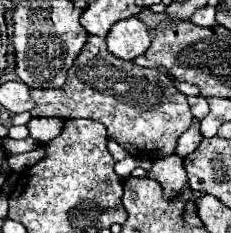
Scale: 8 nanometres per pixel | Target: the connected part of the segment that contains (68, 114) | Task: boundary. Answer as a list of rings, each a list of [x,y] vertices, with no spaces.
[[[89,35],[81,53],[77,55],[77,61],[67,71],[65,85],[59,89],[31,89],[31,99],[35,101],[35,109],[31,111],[31,117],[99,121],[107,127],[109,139],[117,141],[129,155],[133,155],[137,159],[149,159],[149,161],[157,159],[157,157],[173,155],[179,135],[185,133],[193,123],[193,115],[189,113],[187,97],[171,85],[171,79],[167,79],[157,69],[145,69],[133,61],[121,61],[121,59],[113,57],[107,51],[105,39],[95,37],[95,35]]]

